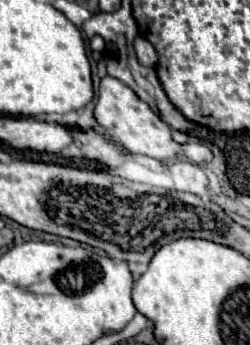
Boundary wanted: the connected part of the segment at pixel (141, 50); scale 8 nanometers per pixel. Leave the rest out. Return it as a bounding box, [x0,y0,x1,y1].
[133,37,157,67]

